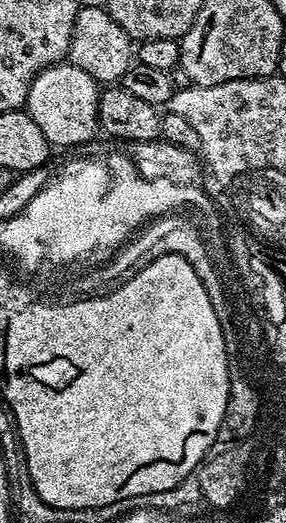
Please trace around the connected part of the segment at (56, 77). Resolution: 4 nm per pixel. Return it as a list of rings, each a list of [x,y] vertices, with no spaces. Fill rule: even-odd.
[[[60,62],[41,70],[29,86],[25,111],[41,126],[41,134],[52,146],[67,148],[70,144],[83,144],[91,131],[99,128],[100,85],[85,70],[77,70],[69,62]]]

